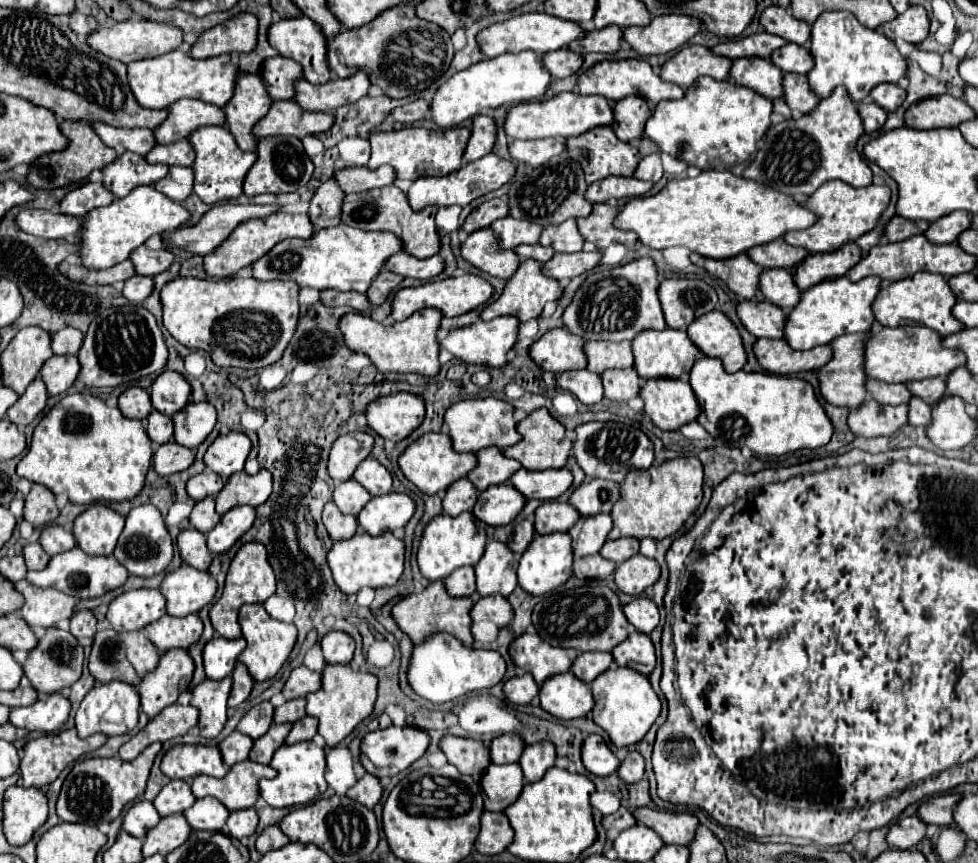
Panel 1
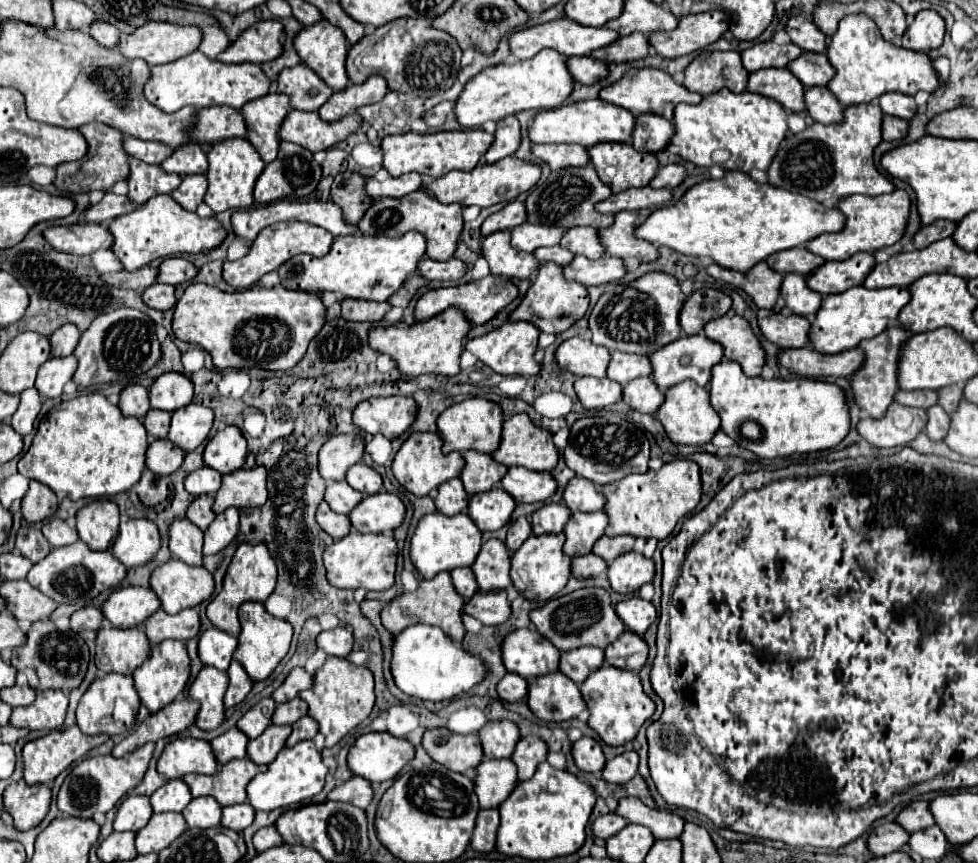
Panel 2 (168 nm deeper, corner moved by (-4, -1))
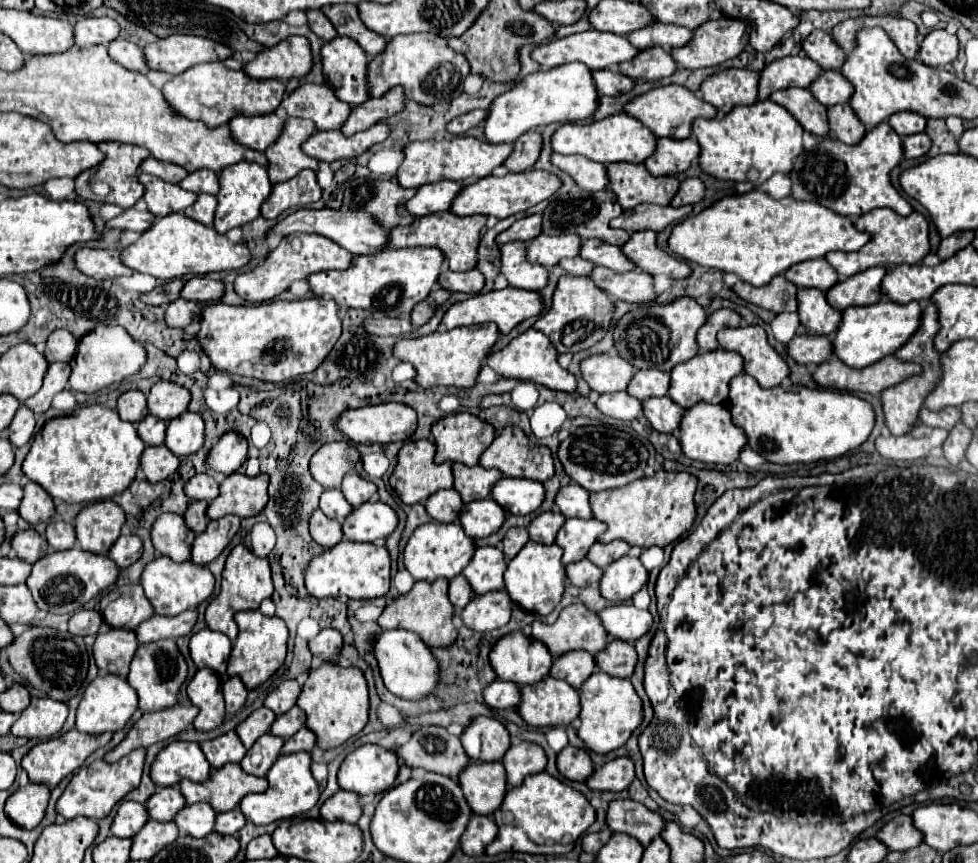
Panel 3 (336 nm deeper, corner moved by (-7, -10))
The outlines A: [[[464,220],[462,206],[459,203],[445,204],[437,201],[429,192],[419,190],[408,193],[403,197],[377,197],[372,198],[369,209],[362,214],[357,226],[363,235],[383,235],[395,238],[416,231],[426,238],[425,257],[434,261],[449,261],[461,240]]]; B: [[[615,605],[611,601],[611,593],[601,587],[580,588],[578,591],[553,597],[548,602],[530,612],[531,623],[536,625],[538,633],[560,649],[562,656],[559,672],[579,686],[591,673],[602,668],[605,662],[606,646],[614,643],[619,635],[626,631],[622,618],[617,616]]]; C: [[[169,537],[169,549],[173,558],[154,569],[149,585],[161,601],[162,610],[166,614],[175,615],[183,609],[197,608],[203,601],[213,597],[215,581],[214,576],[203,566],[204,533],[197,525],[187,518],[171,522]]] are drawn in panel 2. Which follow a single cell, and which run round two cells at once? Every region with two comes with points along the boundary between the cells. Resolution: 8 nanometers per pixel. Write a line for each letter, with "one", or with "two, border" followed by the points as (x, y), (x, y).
A: one
B: two, border (603, 650), (589, 645), (572, 648), (563, 652)
C: two, border (173, 558), (183, 560), (187, 564), (202, 566)

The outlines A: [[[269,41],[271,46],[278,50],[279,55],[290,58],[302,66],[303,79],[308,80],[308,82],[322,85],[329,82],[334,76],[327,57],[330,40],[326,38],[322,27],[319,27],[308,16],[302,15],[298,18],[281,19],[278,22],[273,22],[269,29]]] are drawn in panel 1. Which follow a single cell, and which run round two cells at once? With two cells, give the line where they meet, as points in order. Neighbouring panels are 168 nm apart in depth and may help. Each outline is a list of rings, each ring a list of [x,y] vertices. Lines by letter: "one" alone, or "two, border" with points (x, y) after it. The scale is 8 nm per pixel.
A: one

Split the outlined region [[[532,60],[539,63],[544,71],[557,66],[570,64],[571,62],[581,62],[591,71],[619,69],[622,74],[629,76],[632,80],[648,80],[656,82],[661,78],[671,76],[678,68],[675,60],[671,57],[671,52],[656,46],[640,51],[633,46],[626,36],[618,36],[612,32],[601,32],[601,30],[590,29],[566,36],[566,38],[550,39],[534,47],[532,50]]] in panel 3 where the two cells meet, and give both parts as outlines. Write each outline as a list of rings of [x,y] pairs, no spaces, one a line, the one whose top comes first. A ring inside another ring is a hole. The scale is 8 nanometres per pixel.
[[[590,29],[566,36],[566,38],[550,39],[534,47],[532,50],[532,60],[539,63],[544,71],[557,66],[570,64],[571,62],[581,62],[591,71],[616,69],[623,62],[633,61],[639,55],[640,49],[633,46],[626,36],[618,36],[612,32],[601,32],[601,30]]]
[[[661,46],[639,51],[639,55],[633,58],[633,61],[623,62],[617,67],[622,74],[632,80],[648,80],[648,82],[667,78],[676,72],[677,68],[671,52]]]

